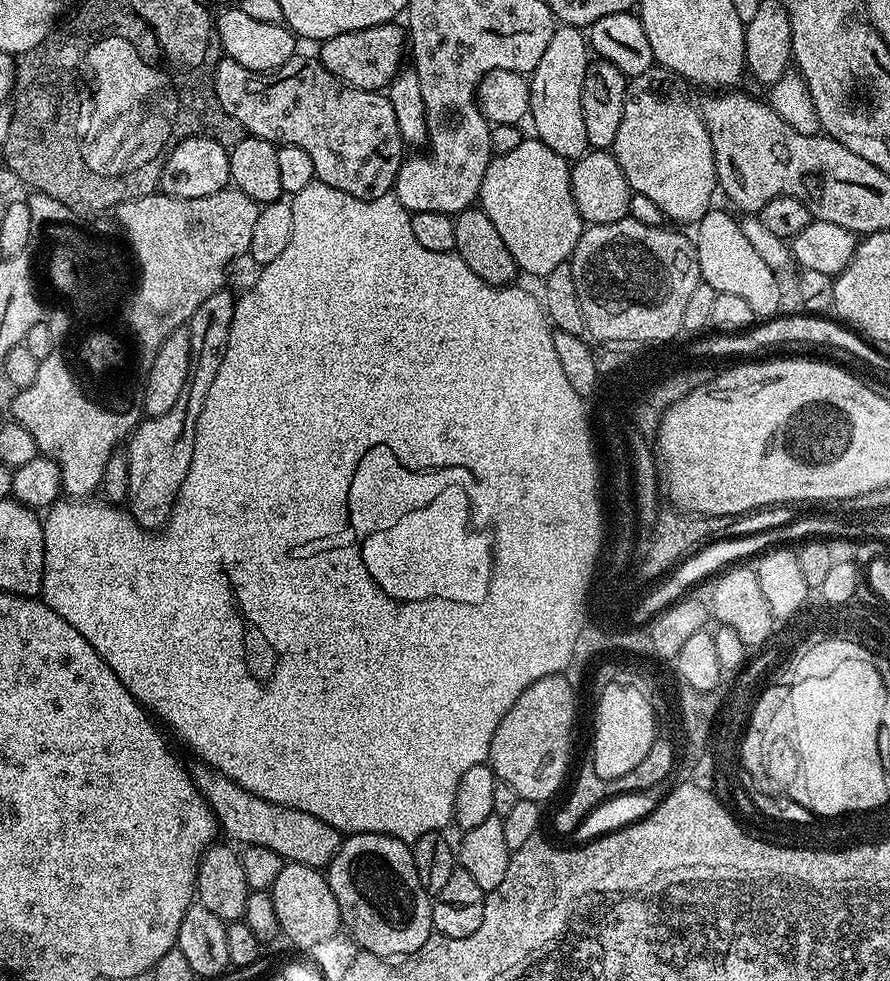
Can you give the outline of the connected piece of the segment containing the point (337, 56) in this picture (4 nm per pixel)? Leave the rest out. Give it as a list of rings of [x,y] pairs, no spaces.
[[[399,23],[379,24],[370,26],[366,30],[350,30],[346,34],[334,34],[334,38],[323,41],[319,45],[318,59],[322,66],[330,74],[334,74],[342,82],[354,86],[358,90],[370,90],[378,92],[387,89],[391,81],[402,69],[406,60],[406,32],[403,27],[399,28]]]

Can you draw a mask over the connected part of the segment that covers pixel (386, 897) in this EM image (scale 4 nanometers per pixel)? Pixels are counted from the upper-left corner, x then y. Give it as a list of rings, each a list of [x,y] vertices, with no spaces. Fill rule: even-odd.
[[[357,832],[340,849],[326,875],[342,902],[345,917],[360,927],[367,947],[393,954],[409,952],[438,930],[436,896],[422,874],[415,843],[407,836]]]

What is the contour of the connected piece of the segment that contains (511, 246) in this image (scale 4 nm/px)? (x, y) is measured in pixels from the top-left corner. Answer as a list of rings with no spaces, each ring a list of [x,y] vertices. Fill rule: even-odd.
[[[535,138],[521,139],[514,150],[501,156],[493,155],[482,178],[478,206],[486,214],[486,218],[494,222],[498,234],[502,234],[502,242],[506,242],[506,250],[510,250],[517,269],[537,278],[549,276],[558,266],[569,263],[572,252],[578,246],[578,238],[586,227],[586,221],[580,217],[580,211],[574,202],[569,161],[554,154],[550,146]]]

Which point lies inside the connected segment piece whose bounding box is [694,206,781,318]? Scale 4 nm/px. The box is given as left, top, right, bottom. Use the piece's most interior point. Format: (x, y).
(727, 261)

